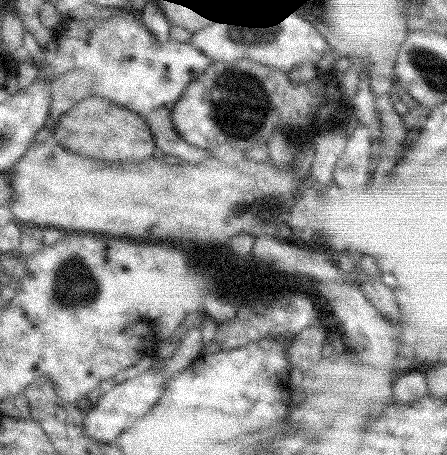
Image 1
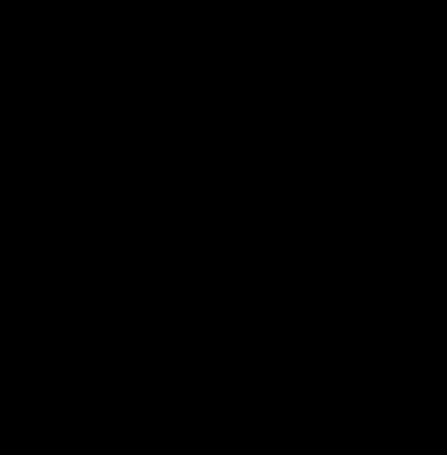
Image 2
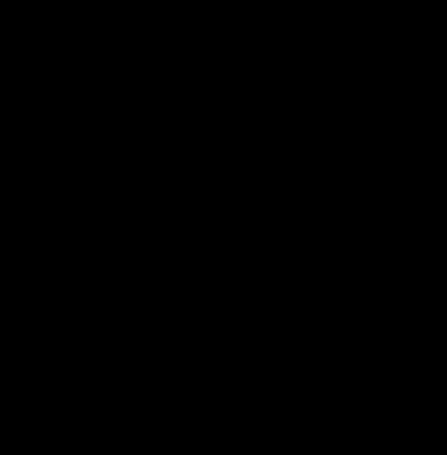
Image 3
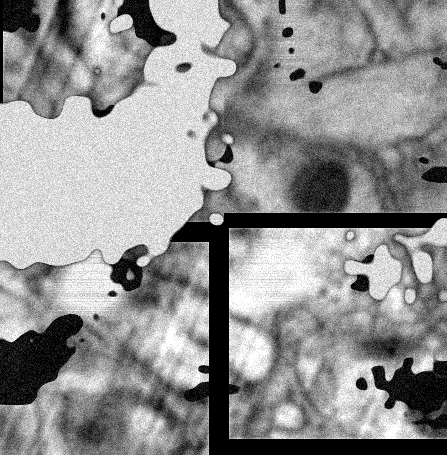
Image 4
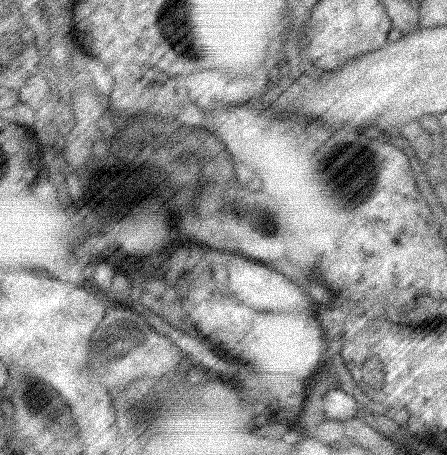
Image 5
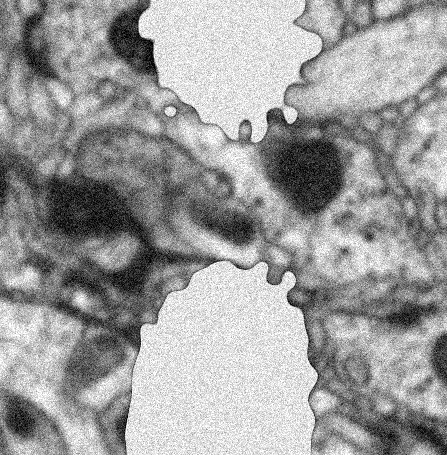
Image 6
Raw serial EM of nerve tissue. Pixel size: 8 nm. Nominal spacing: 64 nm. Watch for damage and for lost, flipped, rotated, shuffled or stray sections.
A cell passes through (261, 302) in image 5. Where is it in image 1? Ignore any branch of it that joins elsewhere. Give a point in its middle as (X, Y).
(125, 403)

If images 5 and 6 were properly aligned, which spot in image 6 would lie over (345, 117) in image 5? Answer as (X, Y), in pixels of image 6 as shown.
(307, 116)

